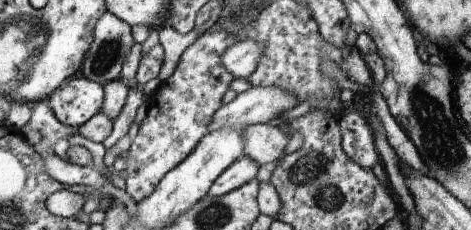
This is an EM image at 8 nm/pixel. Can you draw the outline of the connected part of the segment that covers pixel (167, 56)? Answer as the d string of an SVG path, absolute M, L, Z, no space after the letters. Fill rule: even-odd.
M164 22L164 24L158 28L158 32L159 43L164 51L164 62L162 62L162 68L160 68L158 78L160 78L162 82L165 82L168 76L174 74L174 70L176 70L176 66L178 66L178 62L180 62L182 52L184 52L192 42L196 42L196 38L198 38L202 32L192 29L186 34L180 34L180 32L176 32L174 27L167 22Z

